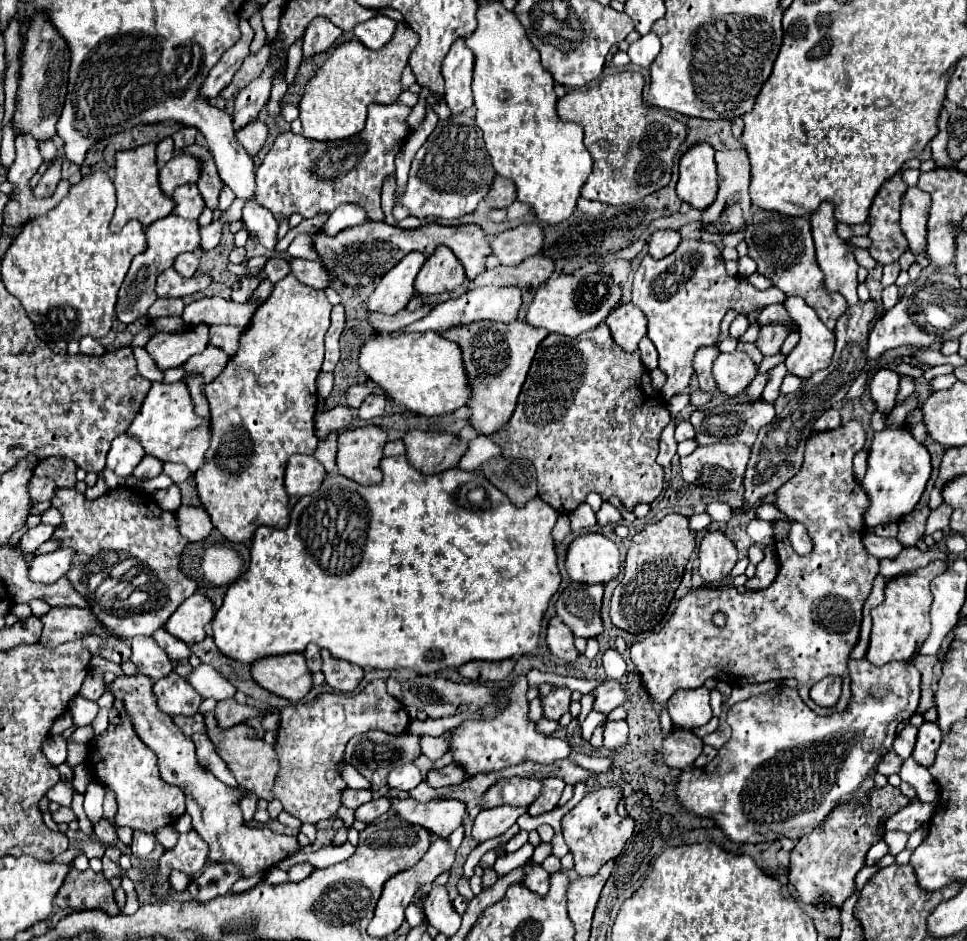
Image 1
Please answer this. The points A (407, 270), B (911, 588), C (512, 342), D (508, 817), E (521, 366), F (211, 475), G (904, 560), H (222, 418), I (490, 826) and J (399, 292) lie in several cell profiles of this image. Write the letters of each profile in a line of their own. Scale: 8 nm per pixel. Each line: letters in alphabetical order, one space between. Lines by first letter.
A J
B
C E
D I
F H
G

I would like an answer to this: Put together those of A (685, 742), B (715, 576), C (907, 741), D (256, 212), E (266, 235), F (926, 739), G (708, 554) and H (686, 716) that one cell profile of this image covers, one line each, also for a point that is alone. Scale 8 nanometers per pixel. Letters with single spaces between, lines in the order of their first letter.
A
B G
C
D E
F
H

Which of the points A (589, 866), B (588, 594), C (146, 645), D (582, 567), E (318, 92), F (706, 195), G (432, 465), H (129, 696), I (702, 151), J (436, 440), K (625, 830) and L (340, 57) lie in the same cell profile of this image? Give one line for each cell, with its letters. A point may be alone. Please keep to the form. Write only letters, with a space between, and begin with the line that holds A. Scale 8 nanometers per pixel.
A K
B
C
D
E L
F I
G J
H

